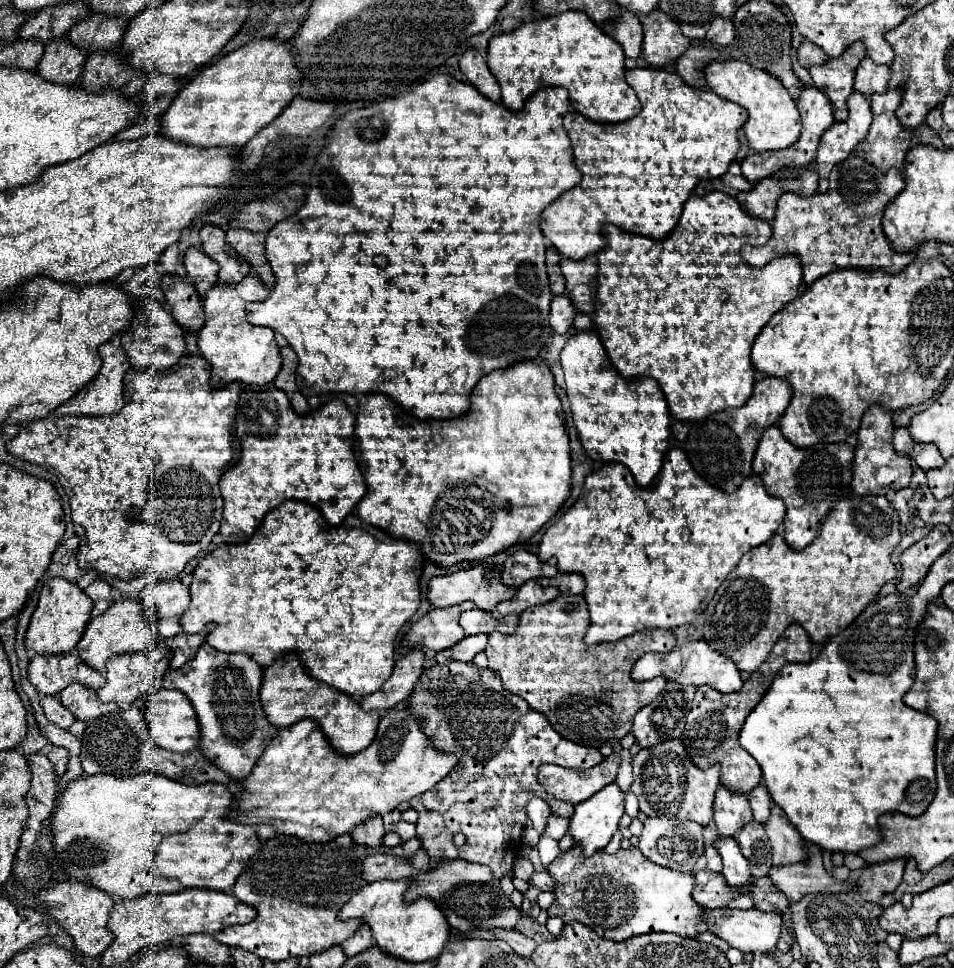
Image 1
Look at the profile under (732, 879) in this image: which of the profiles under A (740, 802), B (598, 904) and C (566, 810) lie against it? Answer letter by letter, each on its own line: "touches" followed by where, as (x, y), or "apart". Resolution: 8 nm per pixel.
A: touches (726, 837)
B: apart
C: apart

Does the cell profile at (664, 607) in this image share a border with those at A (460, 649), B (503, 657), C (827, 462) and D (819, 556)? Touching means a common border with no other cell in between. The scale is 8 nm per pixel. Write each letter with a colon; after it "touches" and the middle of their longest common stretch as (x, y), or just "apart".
A: apart
B: touches (615, 640)
C: touches (773, 496)
D: touches (744, 554)

